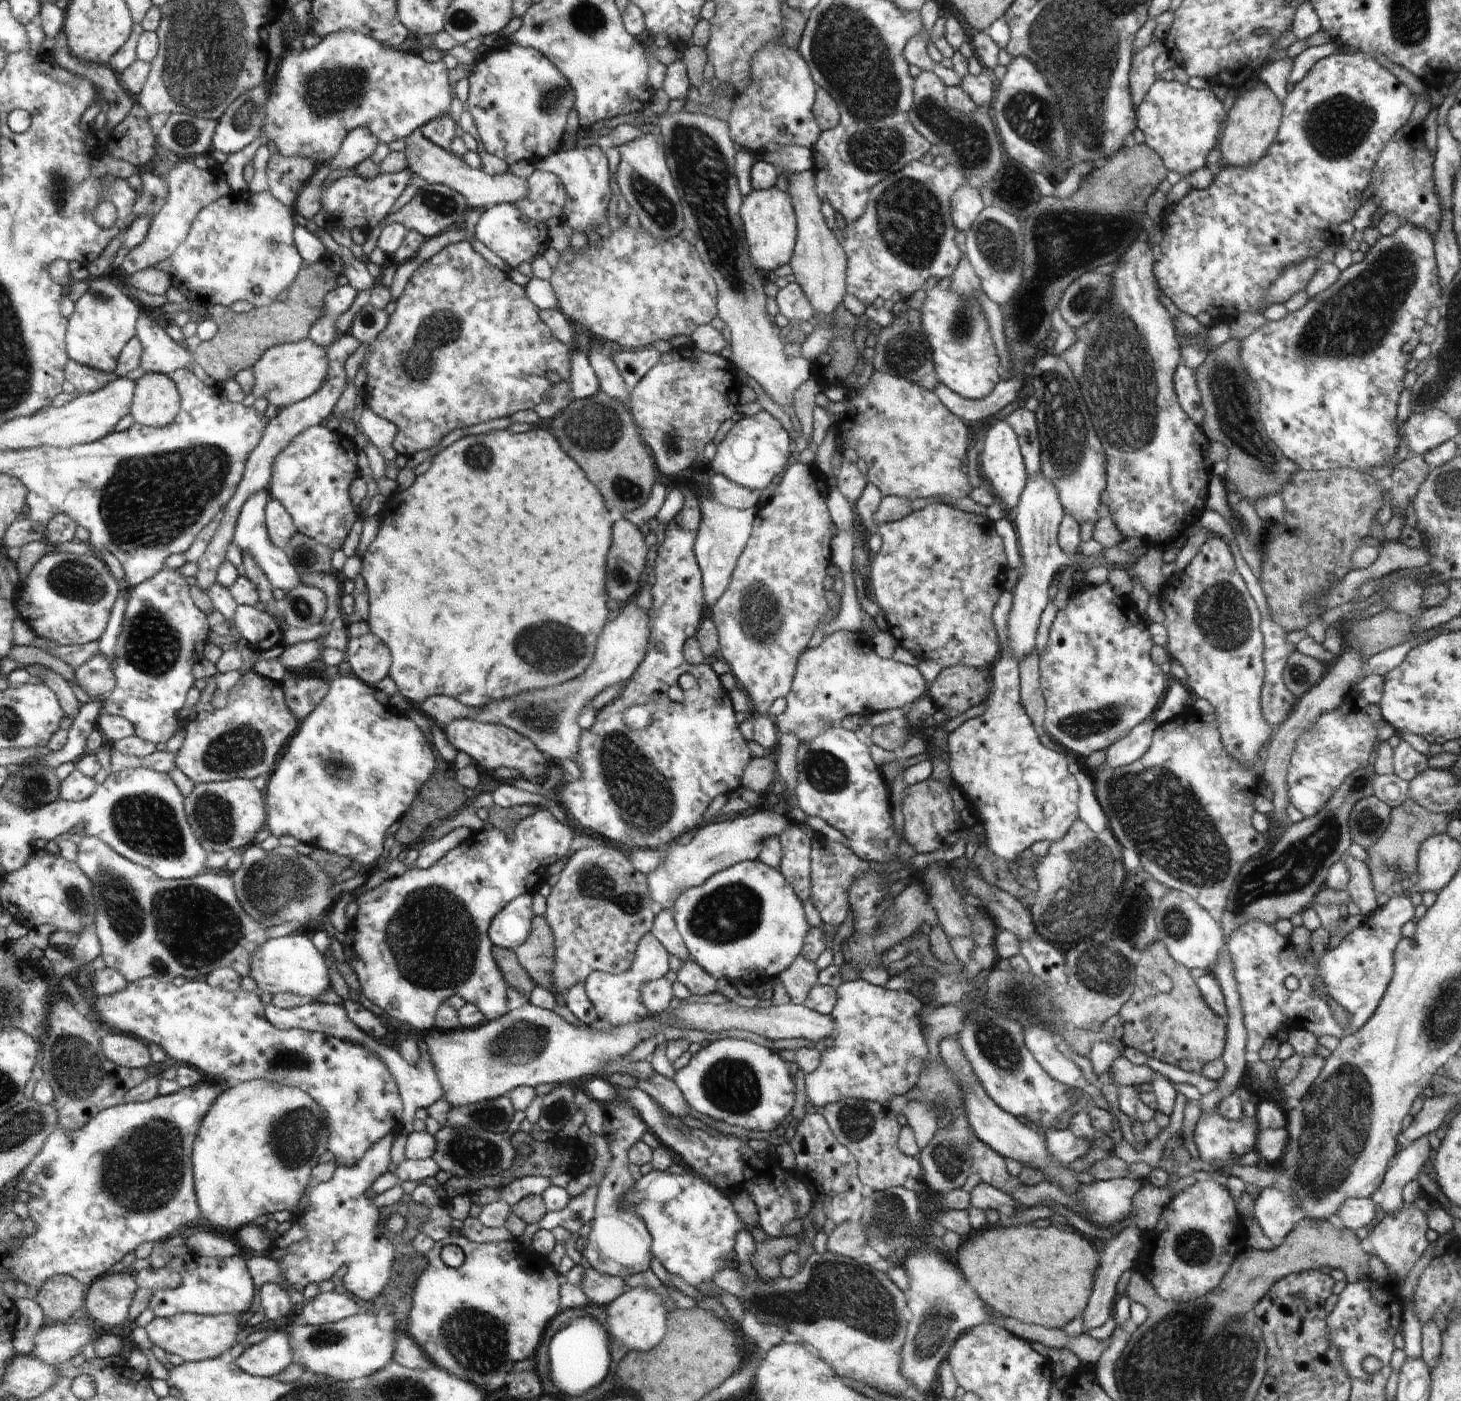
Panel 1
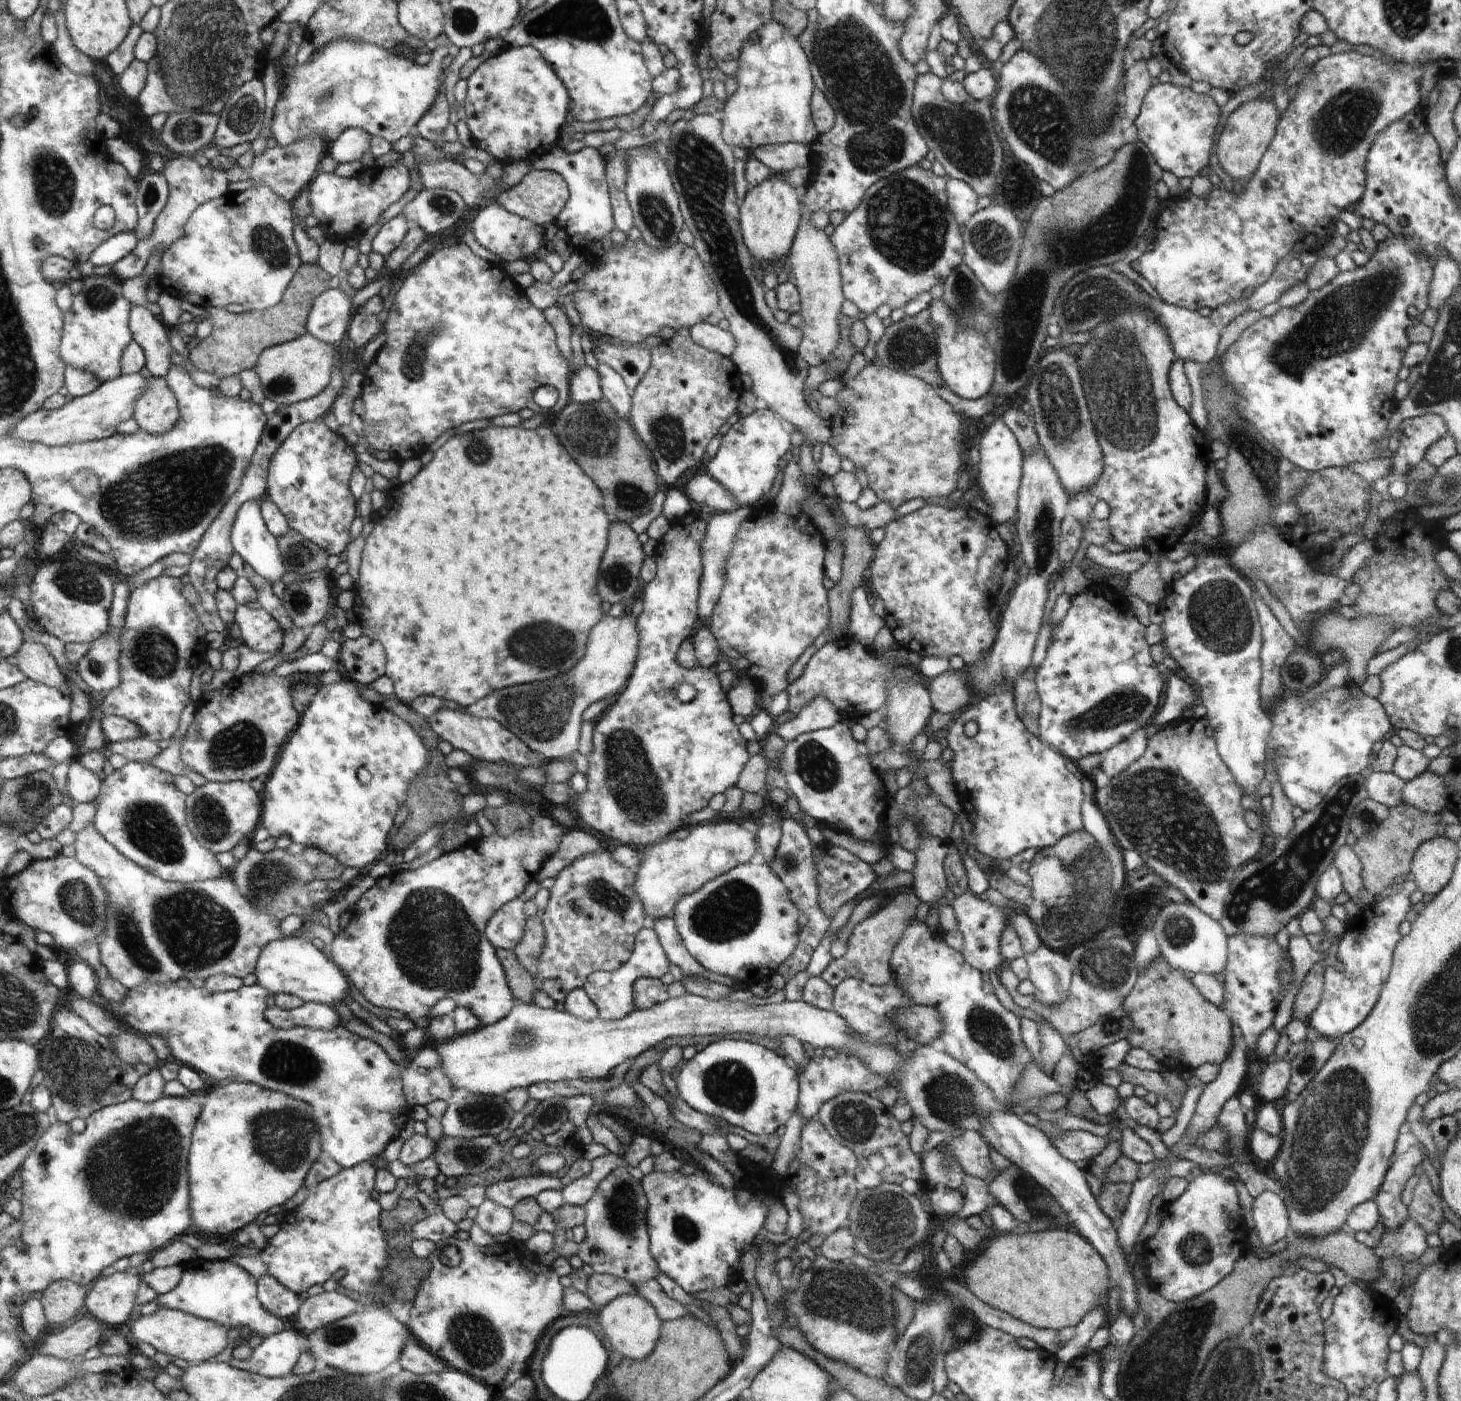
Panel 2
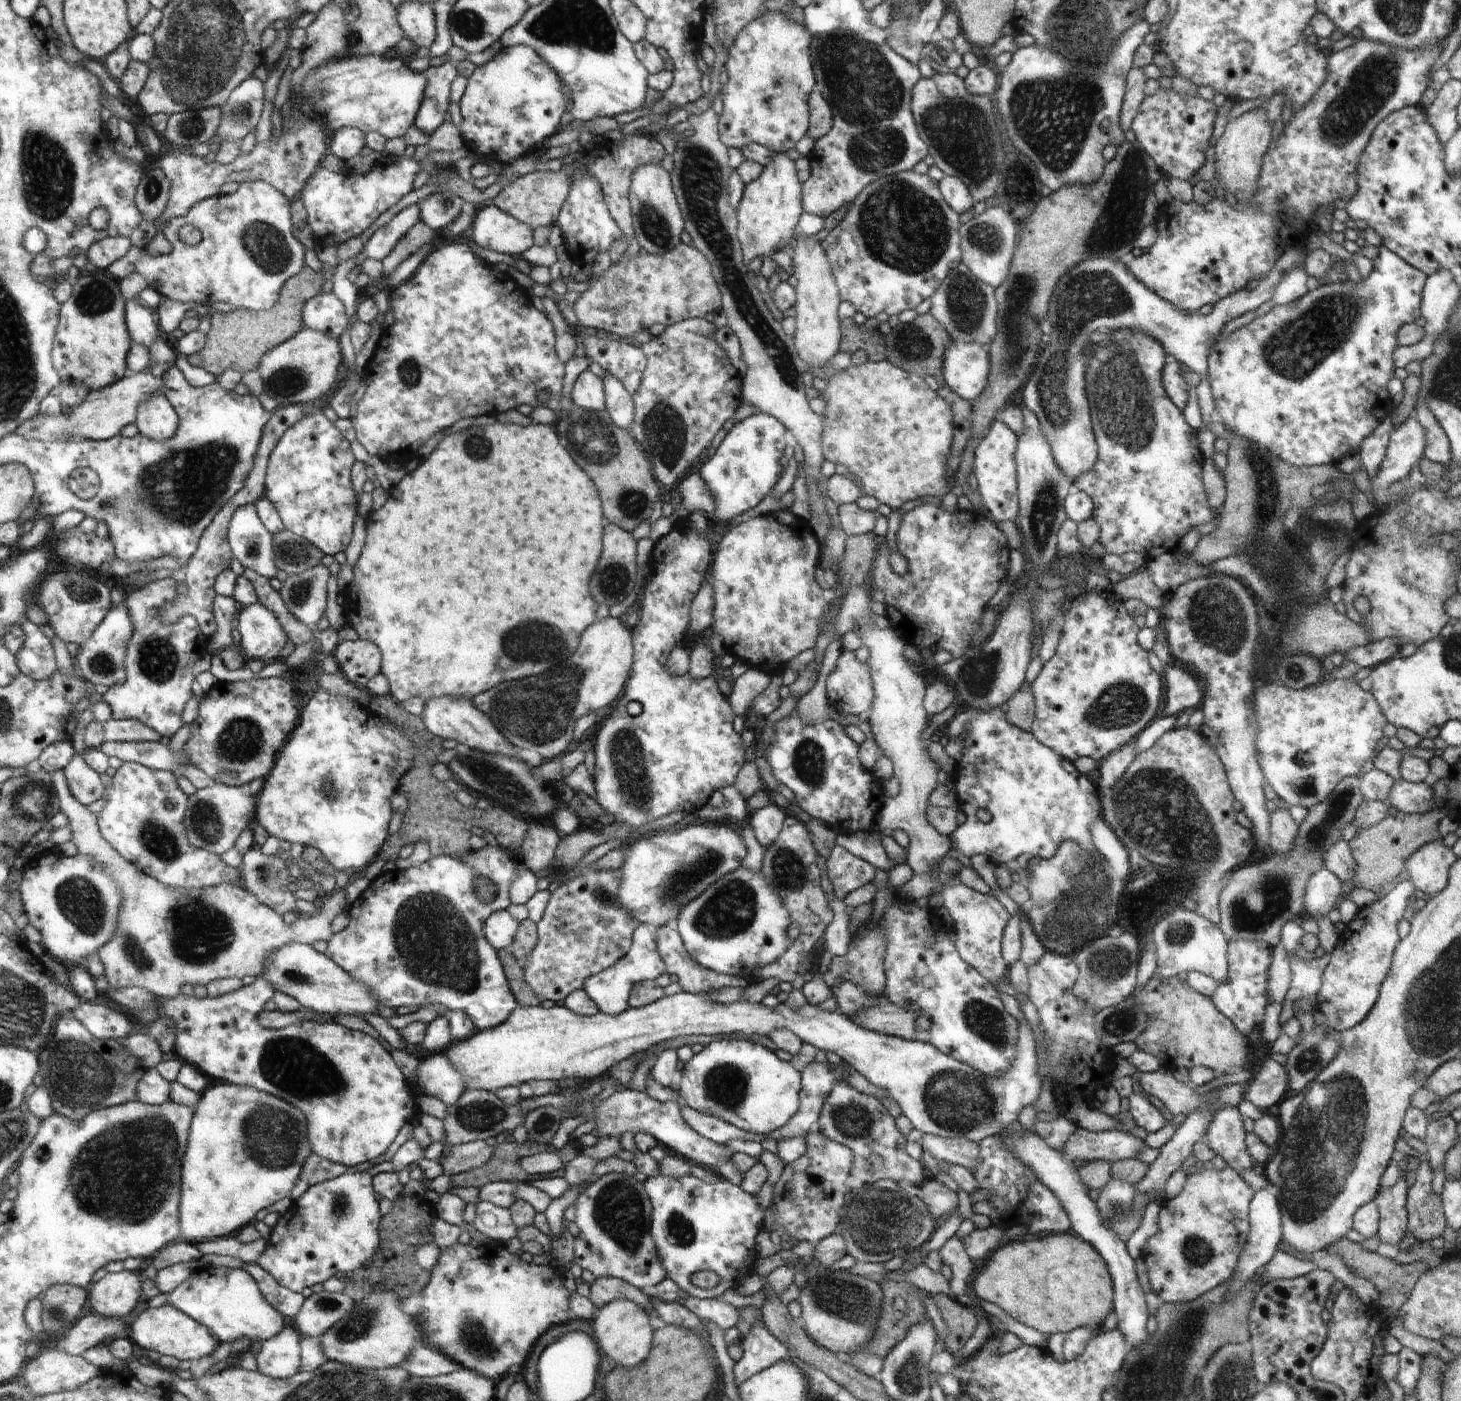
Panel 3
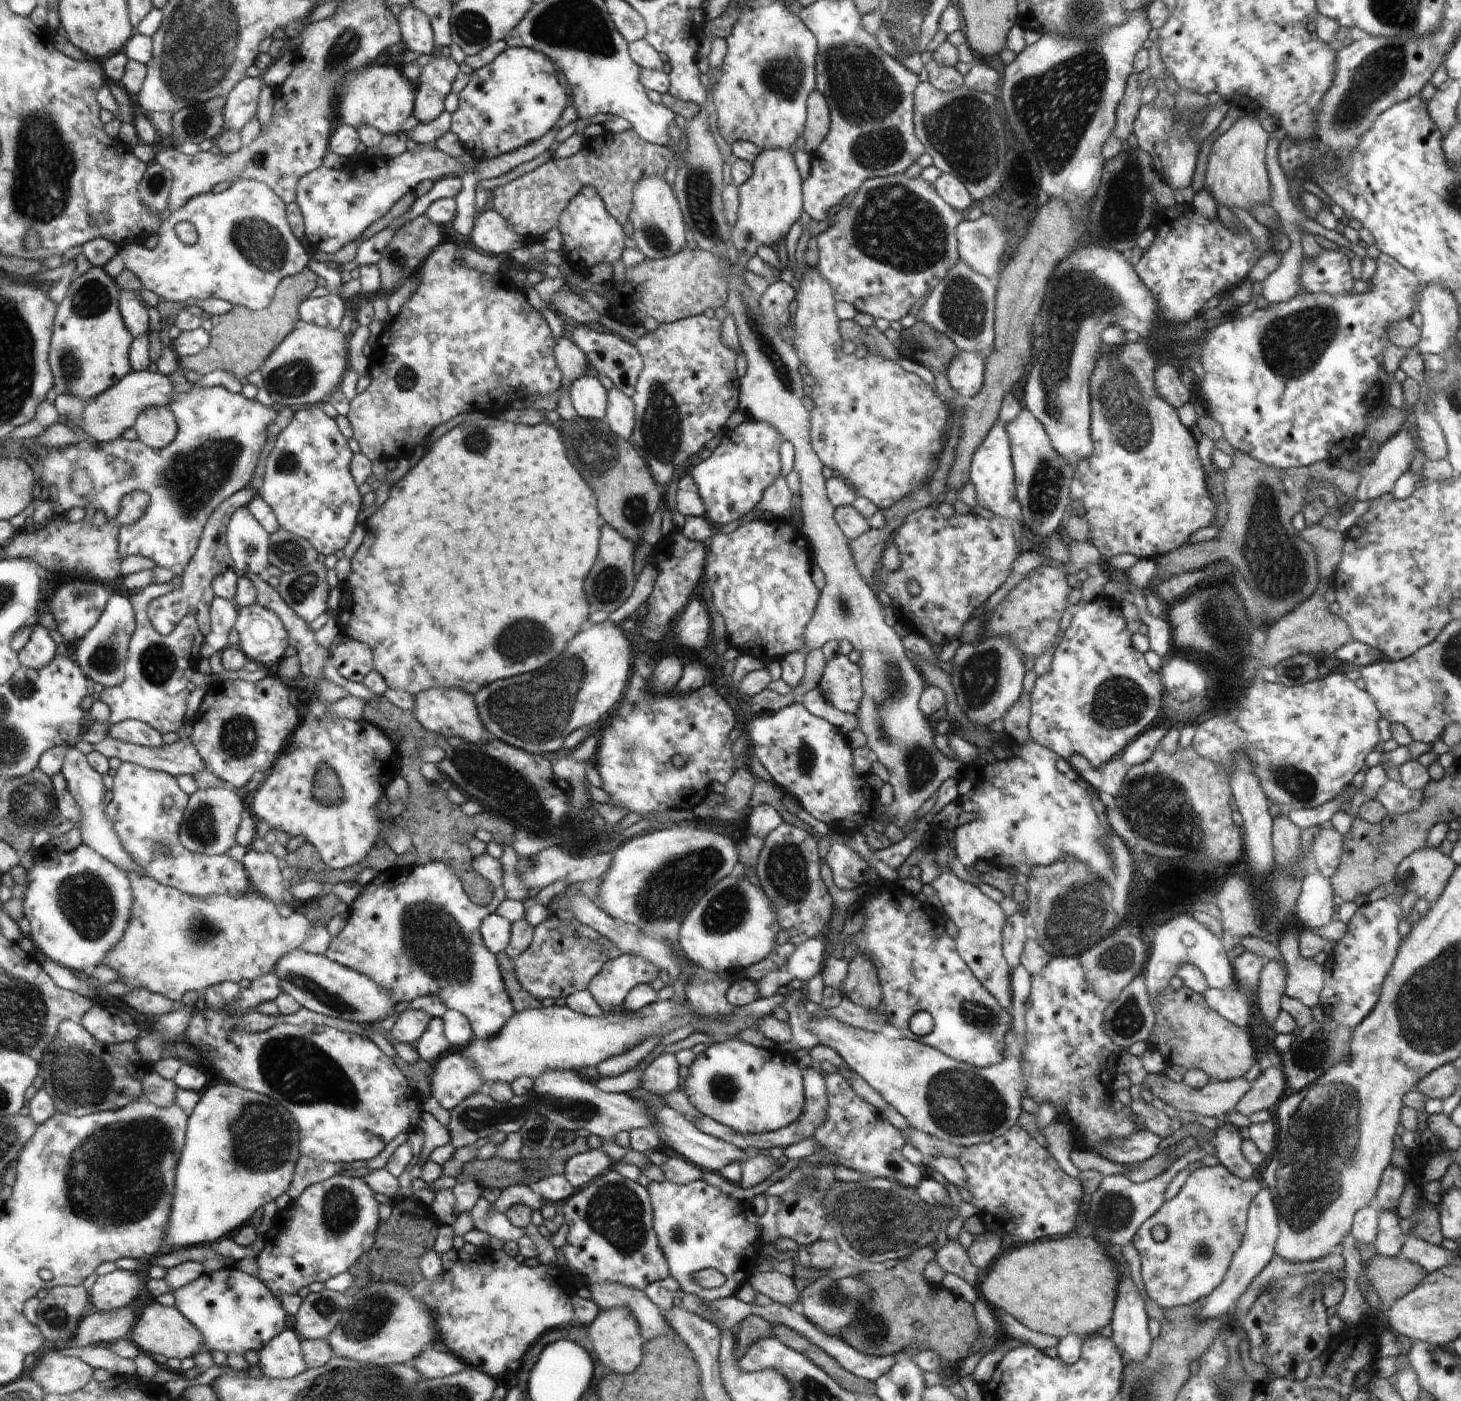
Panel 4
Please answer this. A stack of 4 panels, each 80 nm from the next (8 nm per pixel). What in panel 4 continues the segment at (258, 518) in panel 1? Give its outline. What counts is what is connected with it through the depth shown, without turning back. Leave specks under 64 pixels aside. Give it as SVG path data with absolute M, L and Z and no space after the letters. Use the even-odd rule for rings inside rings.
M247 506L238 507L232 513L226 538L235 571L265 576L269 565L269 532Z

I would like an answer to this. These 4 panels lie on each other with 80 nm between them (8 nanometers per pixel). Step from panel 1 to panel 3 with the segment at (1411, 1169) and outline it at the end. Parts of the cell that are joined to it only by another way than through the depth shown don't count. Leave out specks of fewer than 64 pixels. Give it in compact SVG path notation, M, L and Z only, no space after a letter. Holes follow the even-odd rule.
M1405 1174L1393 1186L1379 1187L1373 1201L1379 1210L1379 1229L1377 1230L1381 1242L1399 1244L1400 1239L1407 1233L1407 1188Z

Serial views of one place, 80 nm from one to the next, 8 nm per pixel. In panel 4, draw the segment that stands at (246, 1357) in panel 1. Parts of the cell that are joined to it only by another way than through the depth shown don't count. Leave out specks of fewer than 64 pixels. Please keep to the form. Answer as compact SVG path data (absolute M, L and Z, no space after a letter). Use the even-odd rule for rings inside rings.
M288 1329L259 1350L262 1375L275 1379L291 1379L306 1370L300 1336Z

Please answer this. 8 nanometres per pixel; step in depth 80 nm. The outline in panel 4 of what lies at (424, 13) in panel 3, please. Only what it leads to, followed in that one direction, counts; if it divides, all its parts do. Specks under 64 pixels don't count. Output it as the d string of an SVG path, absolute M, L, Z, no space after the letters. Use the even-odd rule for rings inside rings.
M406 5L399 16L406 49L418 54L432 54L435 47L434 33L428 15L419 8Z

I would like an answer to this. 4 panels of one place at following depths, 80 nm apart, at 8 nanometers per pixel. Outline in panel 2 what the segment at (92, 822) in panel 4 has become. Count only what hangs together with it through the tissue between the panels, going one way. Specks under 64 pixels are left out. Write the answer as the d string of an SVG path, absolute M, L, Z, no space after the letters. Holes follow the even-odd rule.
M78 757L73 762L65 794L75 804L95 802L98 796L100 796L102 787L103 780L100 780L100 776L87 769Z

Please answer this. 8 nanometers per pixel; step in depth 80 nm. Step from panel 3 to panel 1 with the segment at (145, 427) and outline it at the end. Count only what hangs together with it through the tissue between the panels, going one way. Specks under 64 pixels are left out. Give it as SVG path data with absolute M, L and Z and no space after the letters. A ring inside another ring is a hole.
M146 372L138 384L131 412L136 422L158 428L170 425L182 408L182 395L175 381L164 373Z

